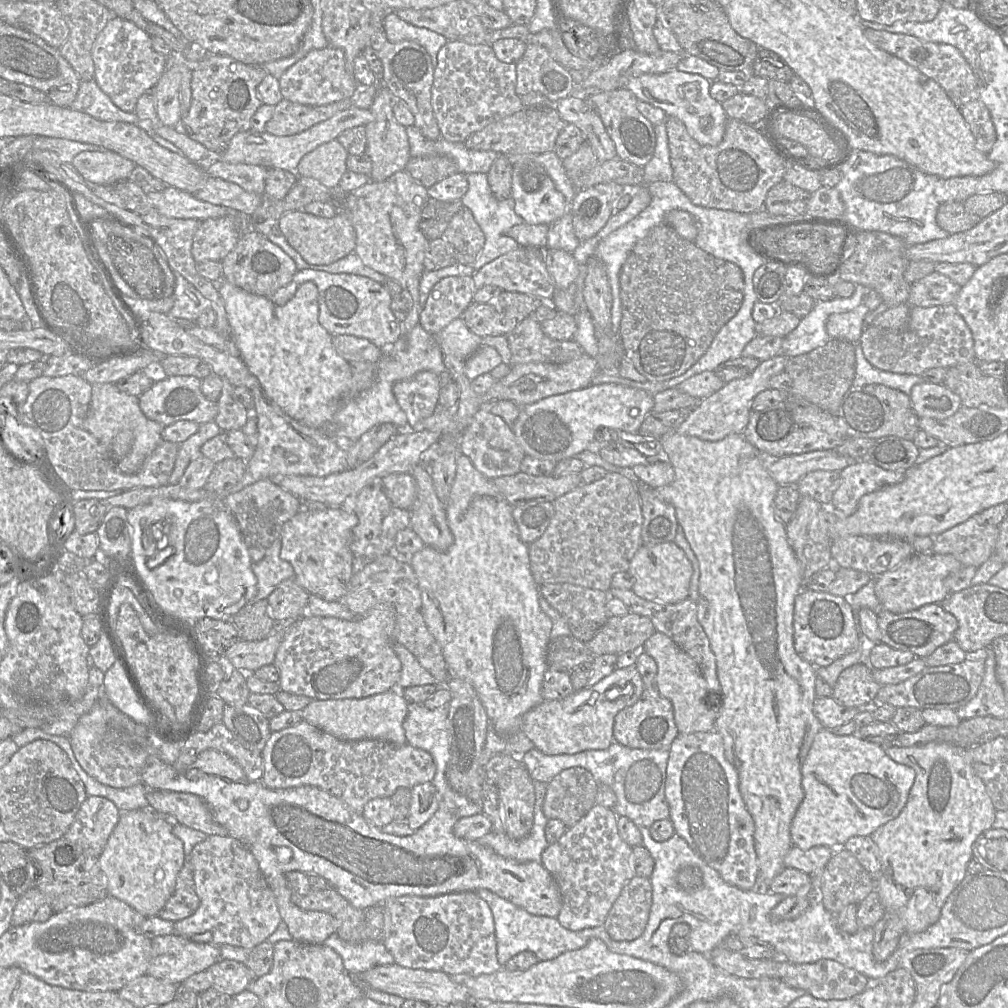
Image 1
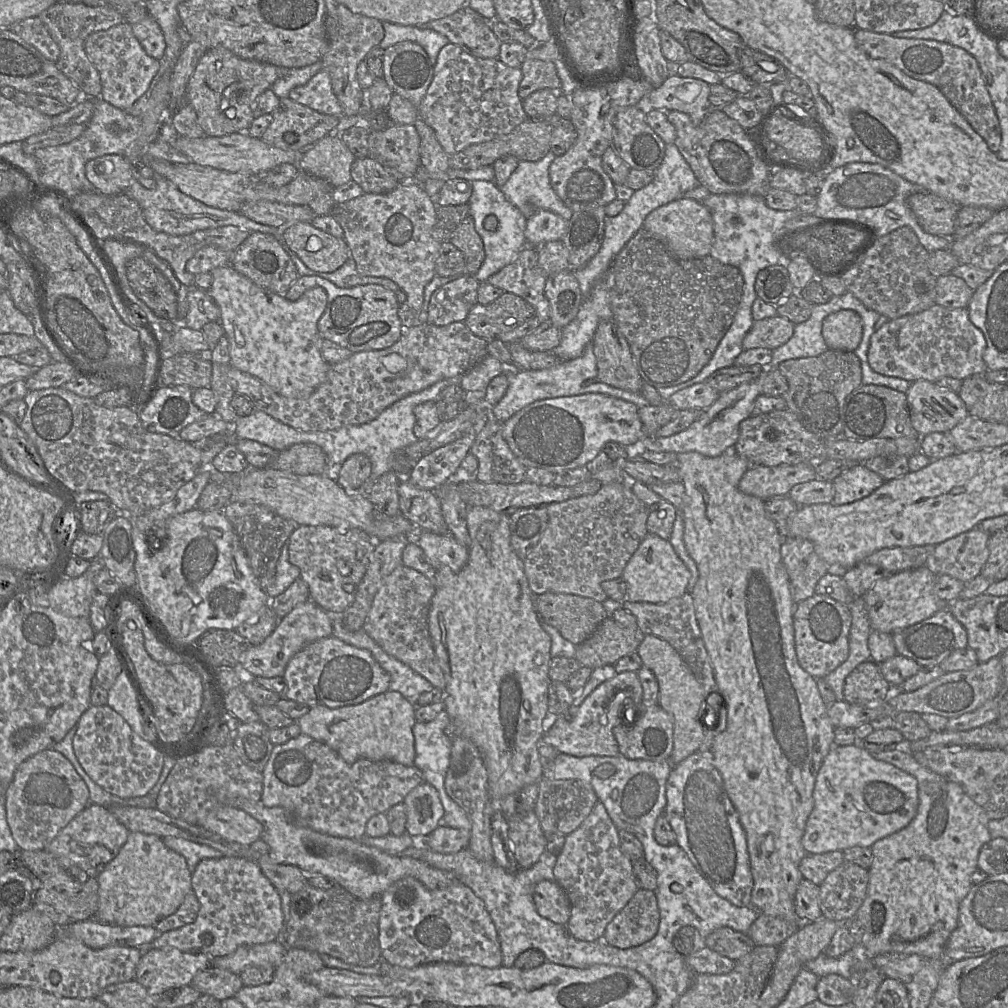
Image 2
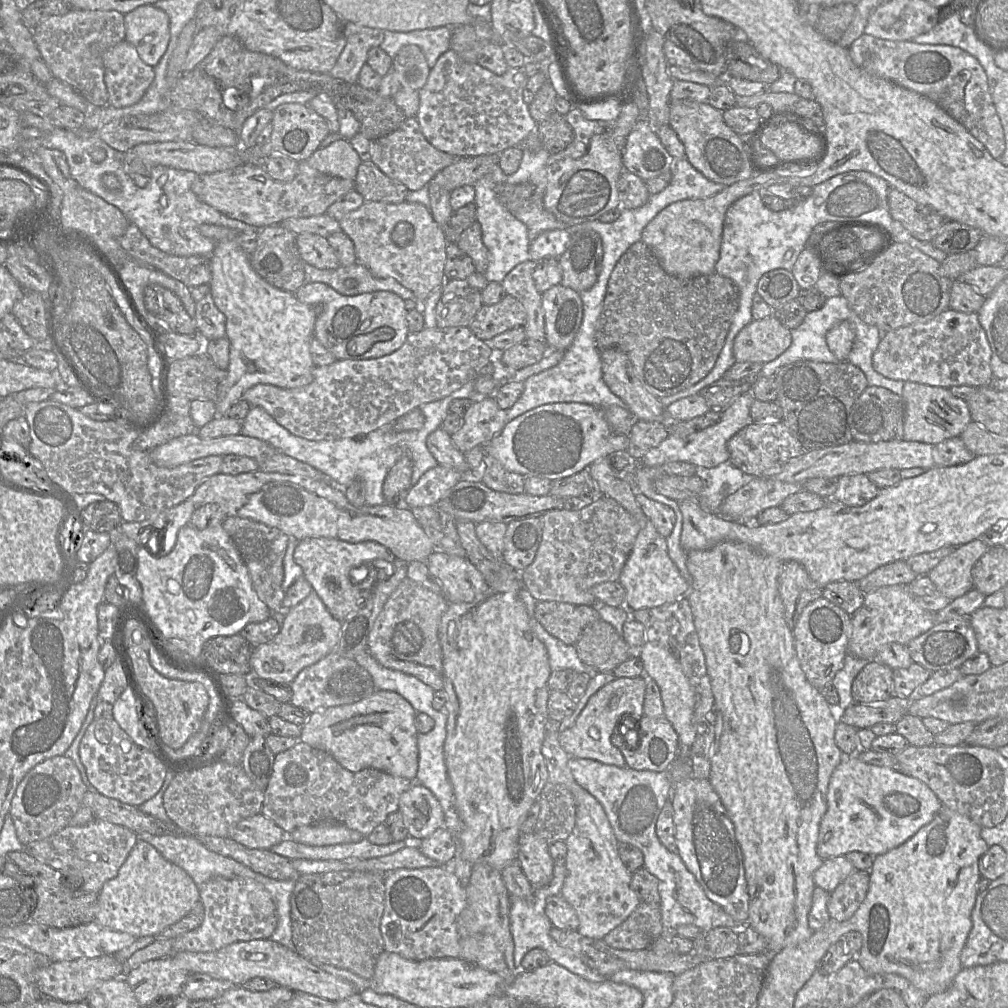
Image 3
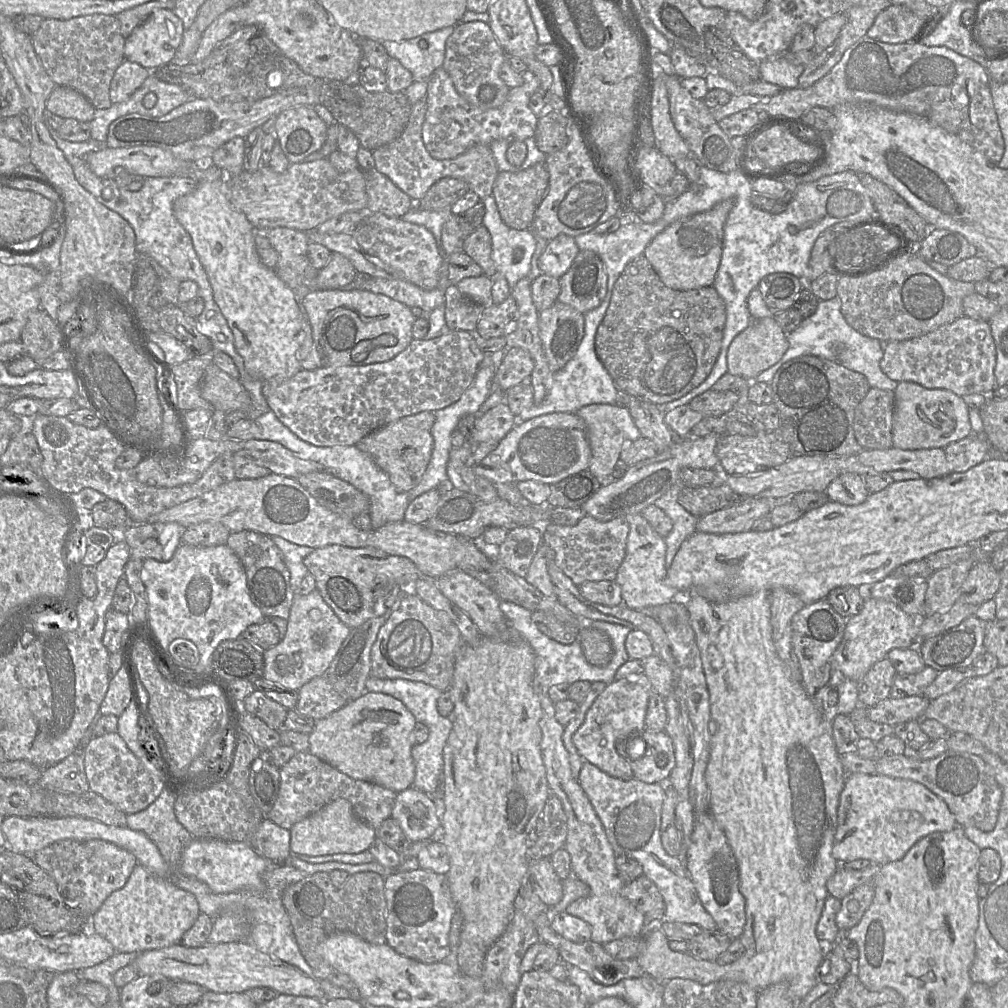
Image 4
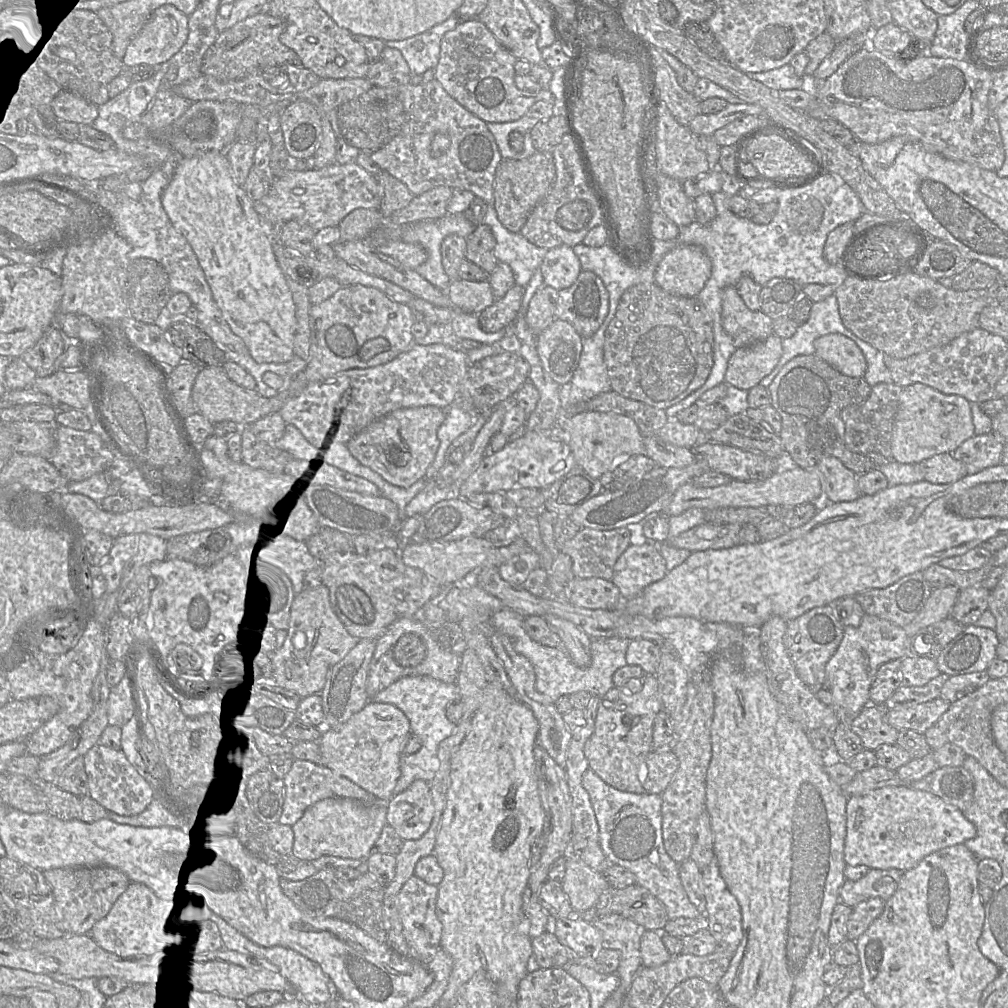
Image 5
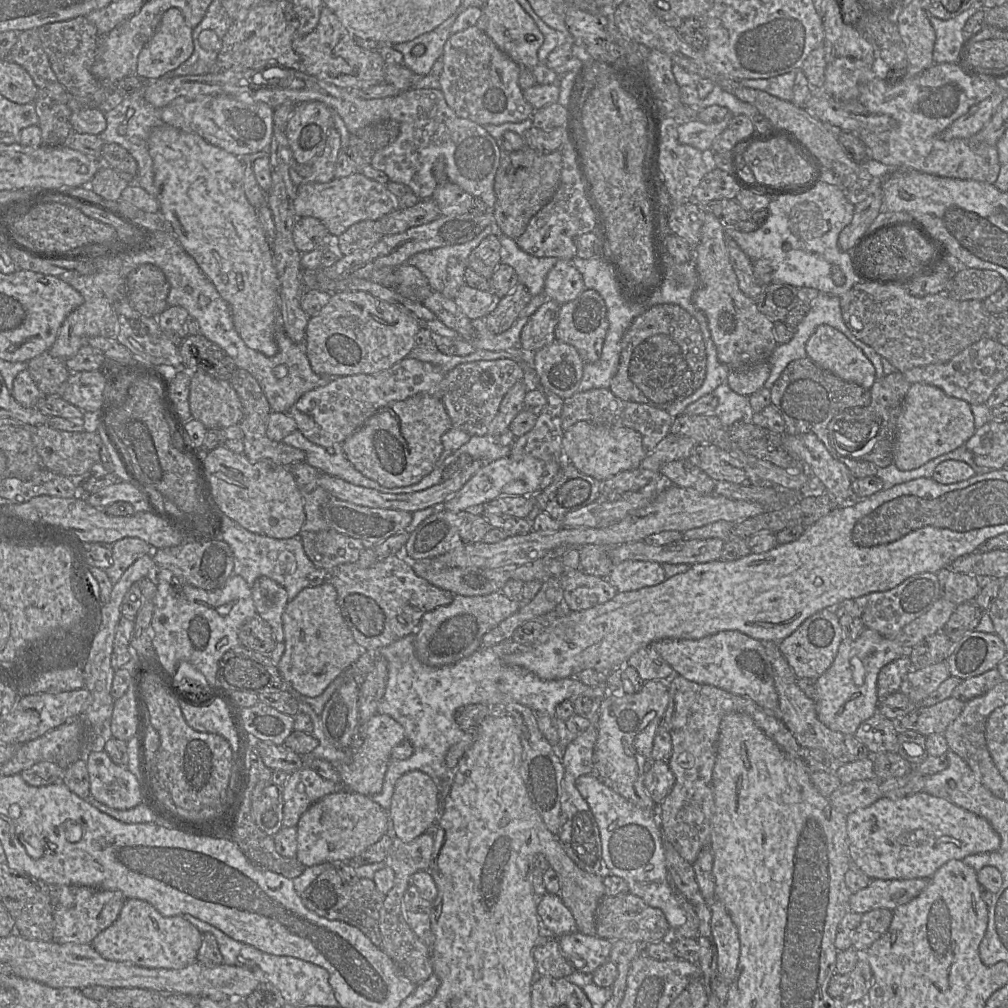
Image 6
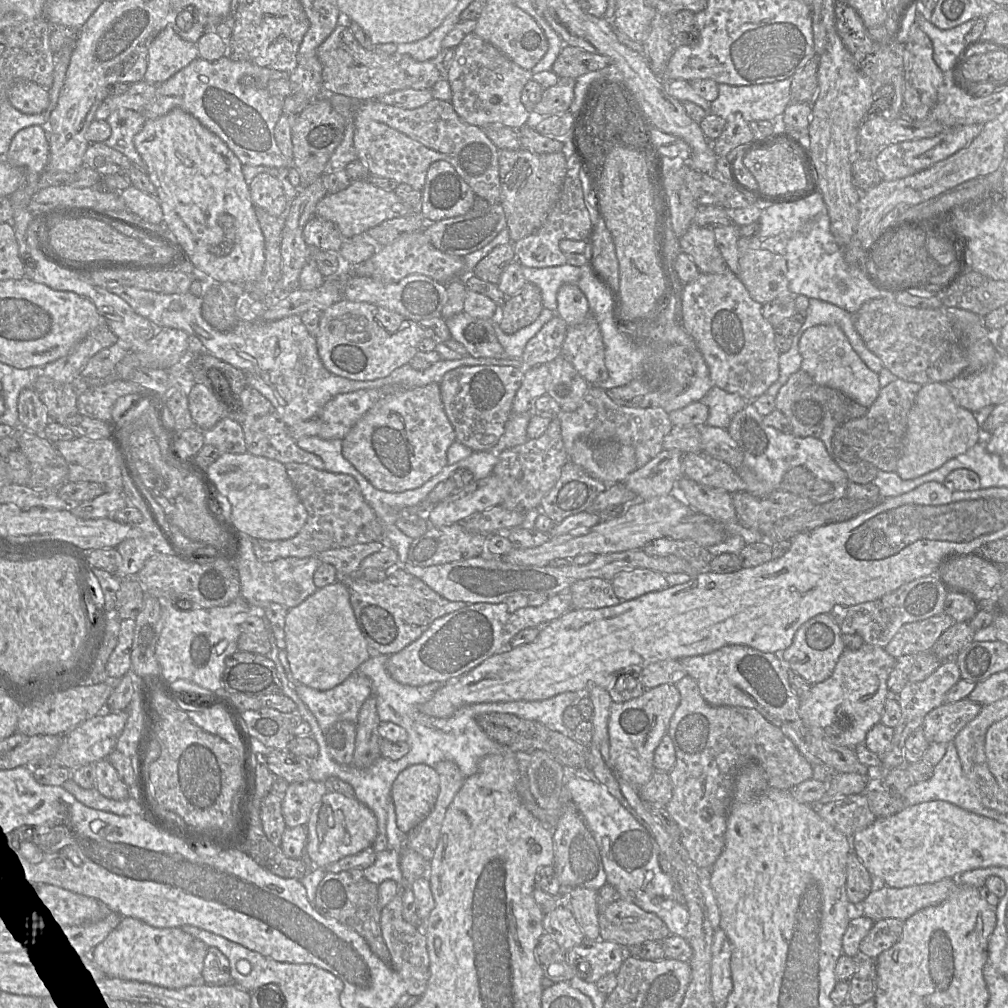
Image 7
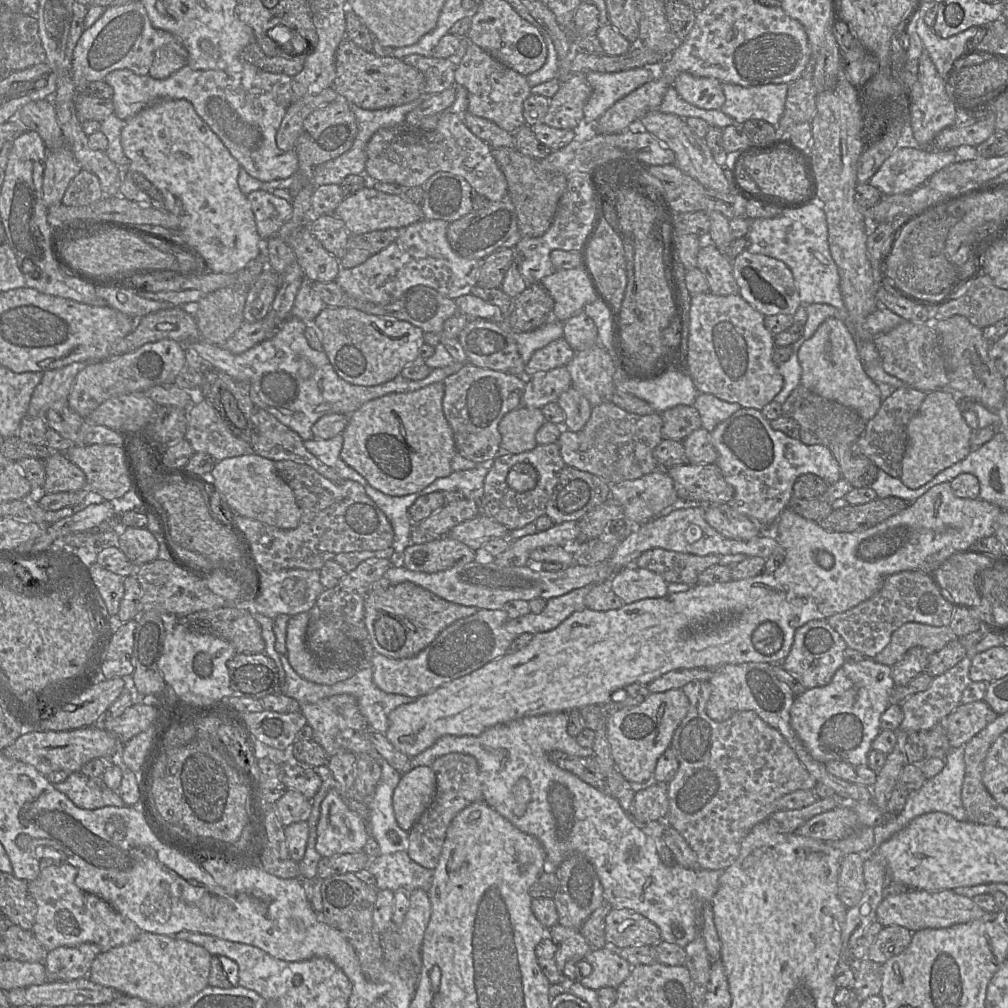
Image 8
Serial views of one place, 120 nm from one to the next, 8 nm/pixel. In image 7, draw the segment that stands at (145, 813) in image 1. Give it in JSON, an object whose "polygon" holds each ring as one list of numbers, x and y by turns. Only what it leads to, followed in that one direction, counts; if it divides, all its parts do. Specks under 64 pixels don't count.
{"polygon":[[122,917,120,923,93,949,92,958,105,975,165,988,182,988,203,983,202,970,208,947,180,927,159,928,137,918]]}

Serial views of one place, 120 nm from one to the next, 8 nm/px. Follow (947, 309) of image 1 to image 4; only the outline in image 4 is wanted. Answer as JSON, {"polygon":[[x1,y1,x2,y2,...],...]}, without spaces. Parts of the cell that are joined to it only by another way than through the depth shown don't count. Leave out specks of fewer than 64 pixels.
{"polygon":[[965,315,920,337,885,343,882,371,897,382,915,382,928,389,947,389,958,396,991,394,997,387,994,374,996,347,989,322]]}

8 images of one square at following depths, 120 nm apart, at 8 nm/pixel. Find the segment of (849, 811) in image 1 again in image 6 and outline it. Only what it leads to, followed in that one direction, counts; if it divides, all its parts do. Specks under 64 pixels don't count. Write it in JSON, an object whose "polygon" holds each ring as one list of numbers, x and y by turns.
{"polygon":[[923,791,896,799,880,797,870,806,848,814,846,821,851,862,871,880,930,879,949,860,963,860,971,854,996,851,1001,842,999,834,986,819]]}

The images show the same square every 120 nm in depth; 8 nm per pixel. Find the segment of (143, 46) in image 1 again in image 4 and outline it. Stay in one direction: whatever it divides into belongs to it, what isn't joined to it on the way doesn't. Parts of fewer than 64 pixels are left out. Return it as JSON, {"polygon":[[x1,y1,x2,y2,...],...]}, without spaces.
{"polygon":[[124,59,110,83,109,96,113,103,127,100,148,78,151,71,138,63]]}

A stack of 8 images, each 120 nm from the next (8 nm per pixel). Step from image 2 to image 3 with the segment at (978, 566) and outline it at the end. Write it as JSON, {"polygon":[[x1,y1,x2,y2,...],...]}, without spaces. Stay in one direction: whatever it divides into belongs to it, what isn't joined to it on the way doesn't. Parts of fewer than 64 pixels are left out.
{"polygon":[[979,537,955,547,927,576,951,601,973,588,972,569,989,547]]}

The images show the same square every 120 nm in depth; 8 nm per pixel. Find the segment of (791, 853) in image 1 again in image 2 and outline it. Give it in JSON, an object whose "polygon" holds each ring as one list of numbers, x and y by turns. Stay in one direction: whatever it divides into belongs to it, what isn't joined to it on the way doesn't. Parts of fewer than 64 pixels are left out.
{"polygon":[[842,851,807,854,799,863,803,878,820,886,827,875,845,861]]}

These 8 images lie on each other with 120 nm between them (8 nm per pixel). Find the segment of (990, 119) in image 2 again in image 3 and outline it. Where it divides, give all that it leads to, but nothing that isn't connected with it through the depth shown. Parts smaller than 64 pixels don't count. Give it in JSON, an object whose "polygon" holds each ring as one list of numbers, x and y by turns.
{"polygon":[[865,33,850,45,848,51,858,67,934,101,977,138,993,158,998,159,1004,153,1004,131,989,91,986,73,969,53,950,45,893,41]]}

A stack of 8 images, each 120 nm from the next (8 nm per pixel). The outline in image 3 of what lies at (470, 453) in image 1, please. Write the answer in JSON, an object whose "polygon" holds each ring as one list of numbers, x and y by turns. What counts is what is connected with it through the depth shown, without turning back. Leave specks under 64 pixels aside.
{"polygon":[[486,449,483,463,485,470,481,481,490,489,509,494,521,494,525,492,525,477,505,469,495,457,486,452]]}

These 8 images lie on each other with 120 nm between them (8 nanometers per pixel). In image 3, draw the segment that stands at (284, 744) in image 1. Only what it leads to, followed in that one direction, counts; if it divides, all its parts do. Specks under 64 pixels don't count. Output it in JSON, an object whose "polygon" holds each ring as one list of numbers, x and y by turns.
{"polygon":[[299,741,291,749,275,755,261,814,287,834,302,826,330,820,367,837,388,815,398,811,400,796,415,782,373,768,351,772,330,754]]}

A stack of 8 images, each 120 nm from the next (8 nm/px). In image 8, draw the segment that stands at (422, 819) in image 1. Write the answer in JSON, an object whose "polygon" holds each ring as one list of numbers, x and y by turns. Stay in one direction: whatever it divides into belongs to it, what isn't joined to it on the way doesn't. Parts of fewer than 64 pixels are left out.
{"polygon":[[417,766,402,774,393,791,392,804,400,828,411,830,431,803,436,790,436,776,430,766]]}

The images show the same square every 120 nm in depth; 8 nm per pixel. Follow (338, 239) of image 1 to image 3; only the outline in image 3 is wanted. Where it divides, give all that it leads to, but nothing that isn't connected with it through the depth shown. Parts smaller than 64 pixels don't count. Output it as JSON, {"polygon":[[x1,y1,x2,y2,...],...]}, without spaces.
{"polygon":[[302,233,296,237,296,245,305,263,321,270,334,270,340,267,338,257,326,238]]}

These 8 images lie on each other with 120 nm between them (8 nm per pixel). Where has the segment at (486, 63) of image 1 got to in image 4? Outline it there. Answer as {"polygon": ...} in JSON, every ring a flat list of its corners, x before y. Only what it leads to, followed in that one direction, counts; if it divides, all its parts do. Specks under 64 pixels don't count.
{"polygon":[[437,68,427,79,427,111,422,125,422,140,436,160,454,159,475,144,490,145,493,140,512,138,524,141,534,137,538,117,529,108,532,95,540,88,538,77,526,70,521,86,509,89,506,101,498,108,481,109,467,102,455,89,450,75]]}

